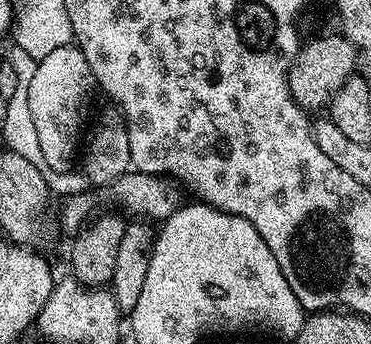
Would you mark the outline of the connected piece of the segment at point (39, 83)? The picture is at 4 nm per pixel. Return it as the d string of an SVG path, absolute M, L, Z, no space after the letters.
M75 44L58 47L58 51L50 51L46 59L37 61L37 70L29 87L30 112L42 156L54 171L66 172L73 168L72 160L75 157L77 160L82 134L85 132L84 116L88 113L88 96L96 88L90 63L86 63L86 55L82 55Z

